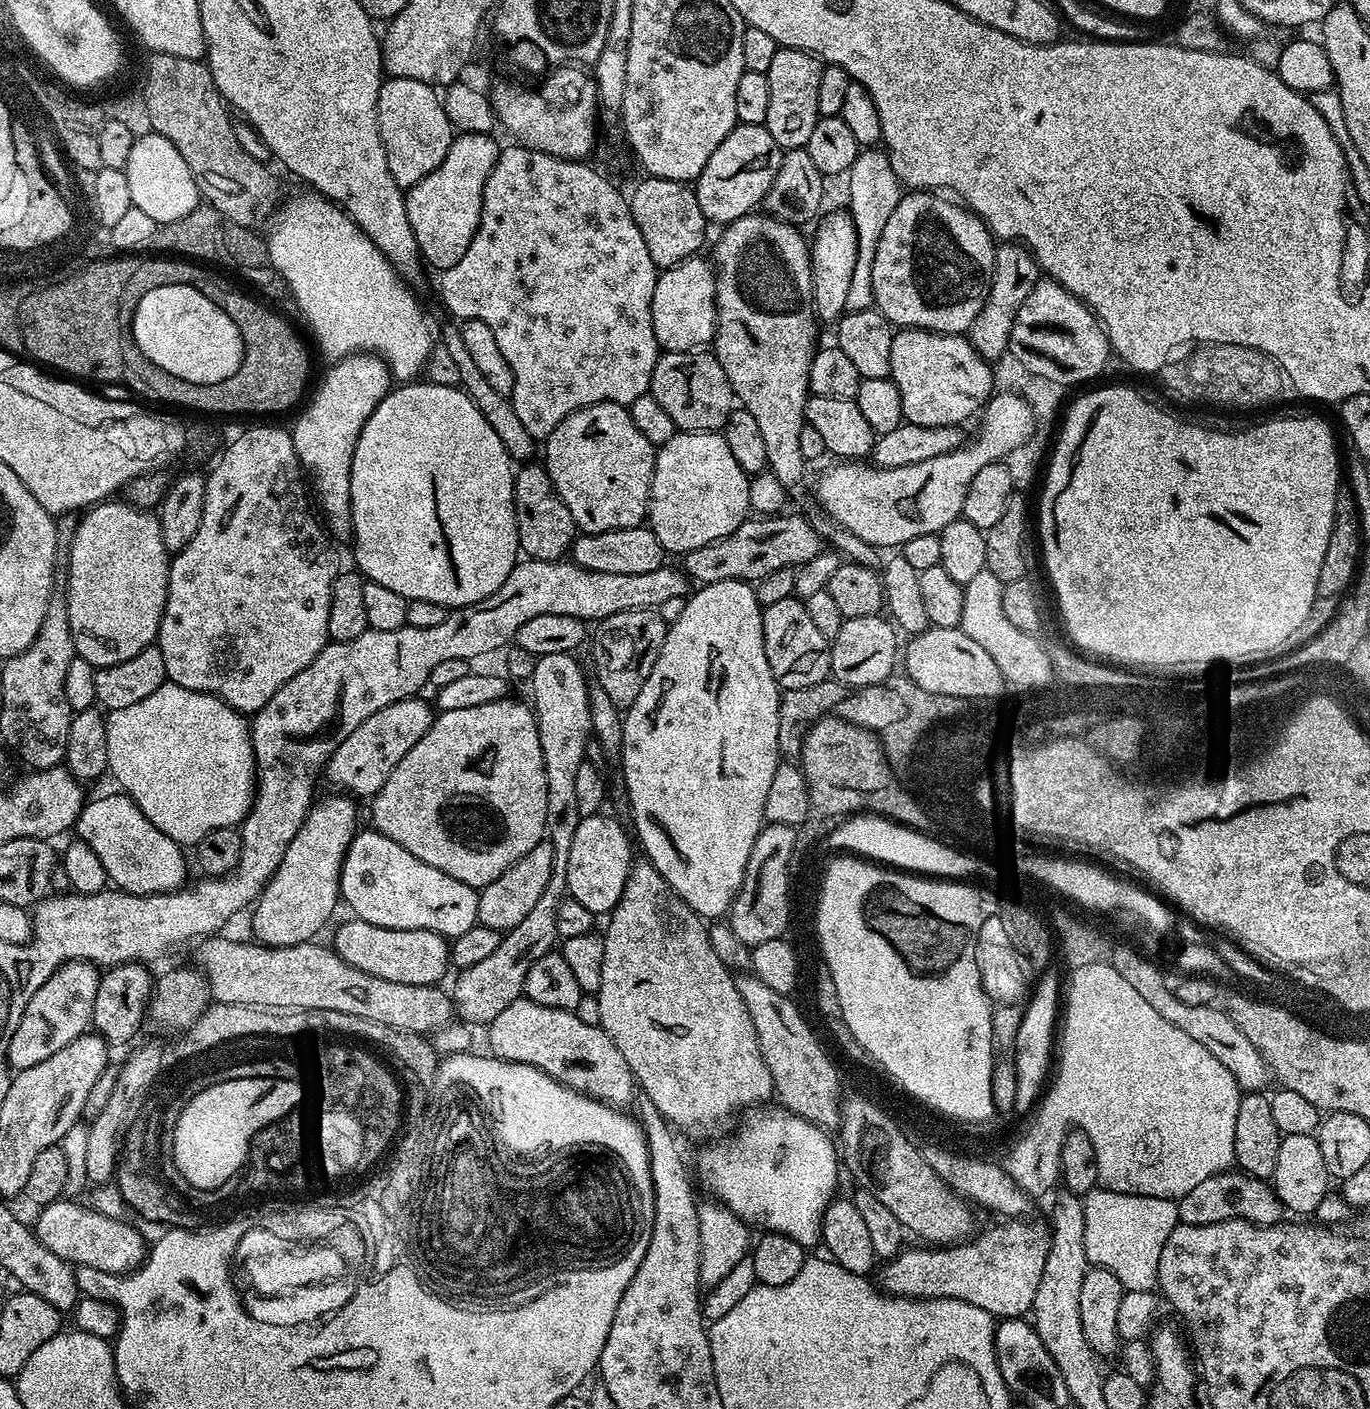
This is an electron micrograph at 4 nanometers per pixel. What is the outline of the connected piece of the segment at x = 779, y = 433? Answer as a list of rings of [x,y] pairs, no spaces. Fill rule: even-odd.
[[[749,214],[738,218],[734,222],[723,225],[720,241],[712,252],[711,263],[714,265],[714,299],[716,301],[716,331],[714,333],[714,351],[718,362],[722,362],[722,370],[726,370],[726,378],[730,378],[732,393],[736,395],[737,401],[748,411],[758,422],[762,432],[762,439],[765,442],[767,469],[772,471],[778,478],[778,482],[788,490],[793,490],[804,480],[804,468],[806,462],[802,458],[800,442],[800,431],[806,422],[804,419],[804,407],[810,395],[808,386],[808,375],[812,365],[812,357],[818,347],[816,341],[816,307],[812,304],[812,254],[809,241],[803,236],[801,229],[794,224],[787,224],[781,220],[775,220],[767,214]]]

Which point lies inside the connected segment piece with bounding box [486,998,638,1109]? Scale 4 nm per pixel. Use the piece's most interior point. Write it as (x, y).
(582, 1056)

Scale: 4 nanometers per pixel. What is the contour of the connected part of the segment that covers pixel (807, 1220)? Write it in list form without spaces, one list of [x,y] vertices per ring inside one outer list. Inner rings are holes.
[[[776,1106],[773,1112],[760,1111],[764,1110],[752,1110],[745,1115],[749,1116],[737,1130],[732,1144],[724,1140],[721,1144],[707,1145],[709,1148],[700,1156],[700,1180],[712,1195],[709,1197],[726,1205],[745,1224],[753,1229],[764,1228],[760,1230],[765,1233],[780,1232],[794,1238],[794,1242],[806,1250],[812,1250],[815,1244],[821,1243],[820,1227],[824,1211],[834,1199],[832,1191],[836,1188],[837,1145],[825,1129],[783,1107]]]

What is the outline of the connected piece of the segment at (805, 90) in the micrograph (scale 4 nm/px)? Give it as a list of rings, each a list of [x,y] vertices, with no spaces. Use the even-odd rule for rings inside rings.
[[[777,47],[770,61],[770,70],[766,73],[770,82],[770,107],[766,110],[764,127],[781,150],[802,148],[810,142],[810,133],[821,117],[818,110],[818,81],[823,73],[821,61],[809,52]]]

